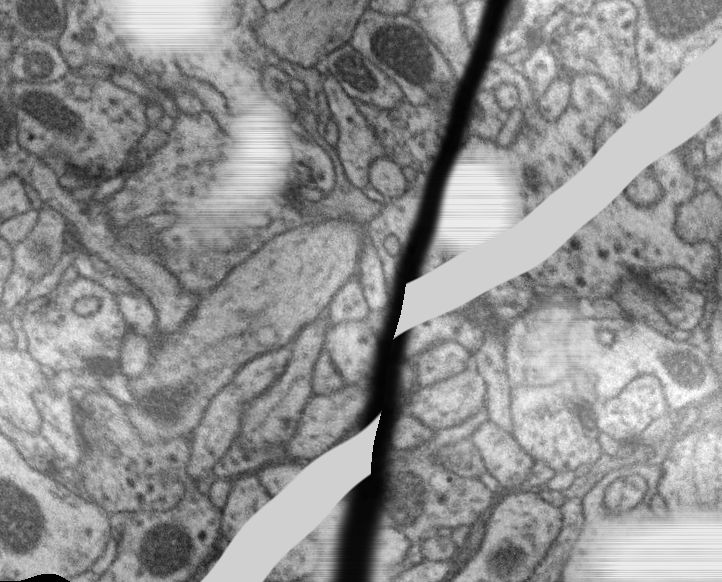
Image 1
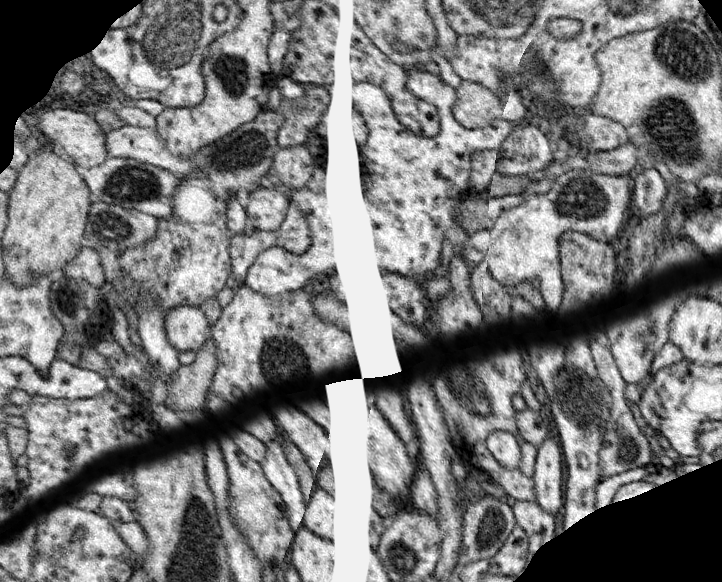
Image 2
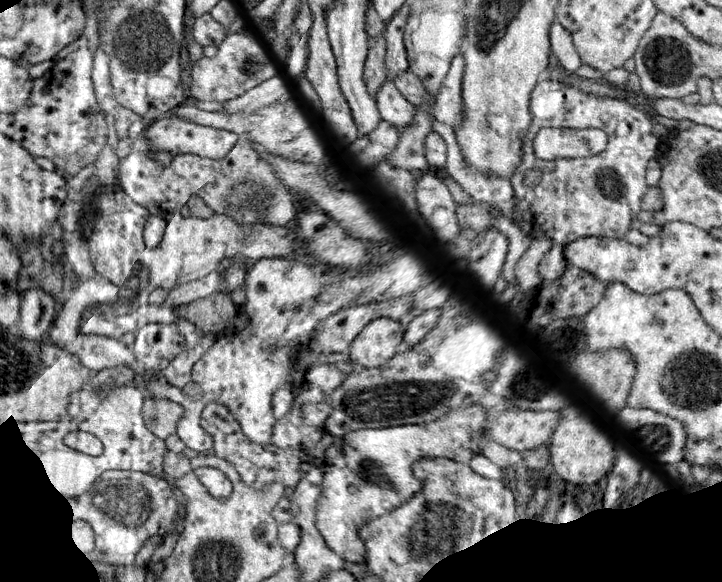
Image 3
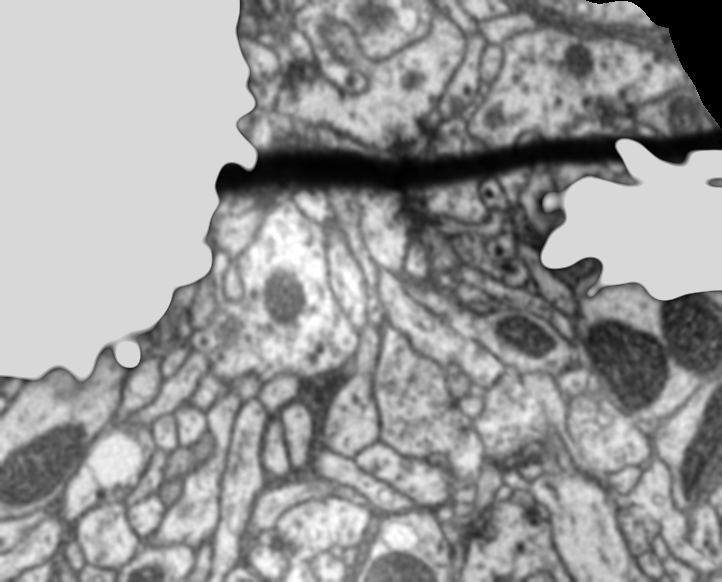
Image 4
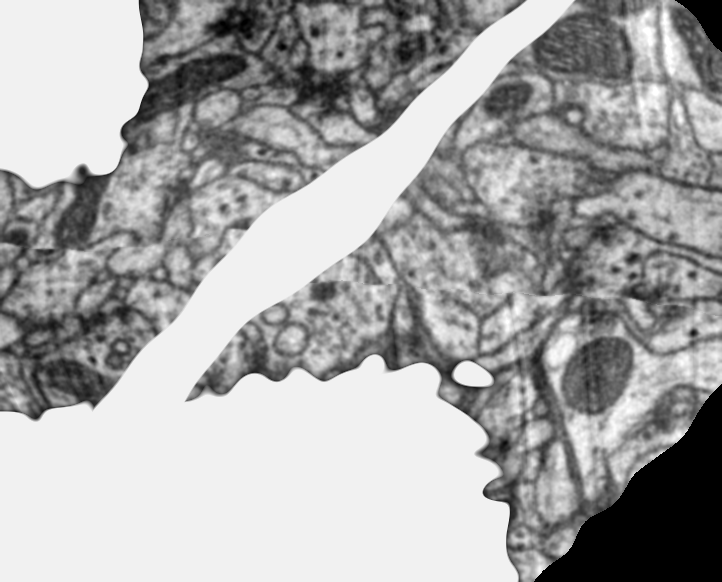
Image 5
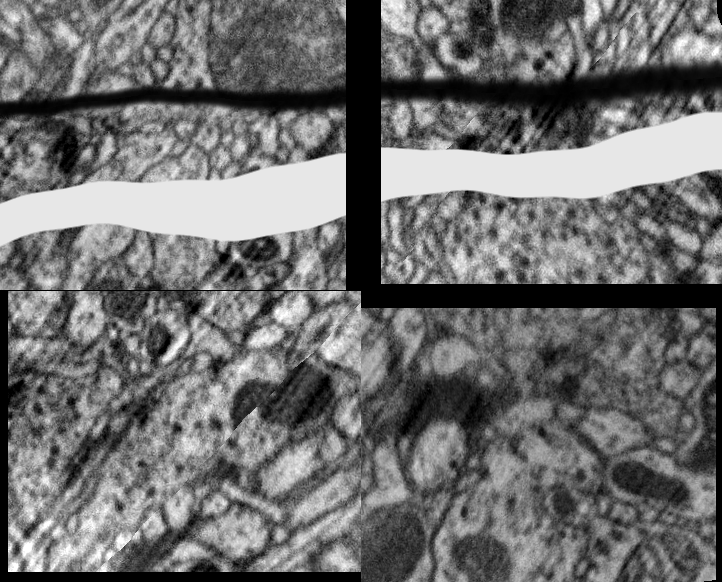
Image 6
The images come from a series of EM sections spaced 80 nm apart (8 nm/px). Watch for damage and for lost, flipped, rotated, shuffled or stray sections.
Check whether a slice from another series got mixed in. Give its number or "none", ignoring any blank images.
6

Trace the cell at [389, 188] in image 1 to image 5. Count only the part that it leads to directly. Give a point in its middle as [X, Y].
[144, 253]

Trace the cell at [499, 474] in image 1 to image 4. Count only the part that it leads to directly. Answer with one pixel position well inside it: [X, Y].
[430, 485]

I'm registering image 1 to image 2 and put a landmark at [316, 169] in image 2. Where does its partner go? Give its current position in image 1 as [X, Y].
[511, 131]

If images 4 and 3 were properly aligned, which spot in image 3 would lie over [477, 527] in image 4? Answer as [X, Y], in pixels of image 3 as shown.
[100, 124]

